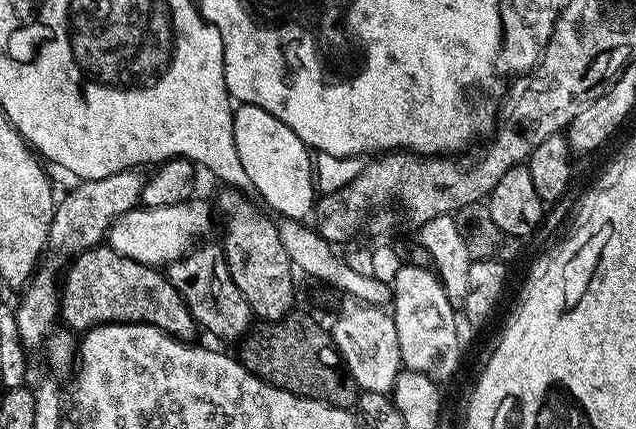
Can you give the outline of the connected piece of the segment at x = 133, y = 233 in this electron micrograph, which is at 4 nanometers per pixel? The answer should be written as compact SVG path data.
M201 198L162 208L138 206L111 226L107 244L120 255L149 266L167 266L191 252L211 228L210 206Z

